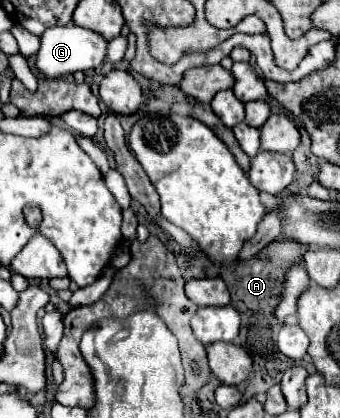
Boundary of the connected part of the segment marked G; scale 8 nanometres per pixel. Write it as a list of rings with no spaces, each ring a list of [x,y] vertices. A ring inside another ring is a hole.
[[[74,24],[70,26],[54,26],[48,28],[40,36],[40,48],[36,52],[36,70],[44,78],[64,78],[76,70],[90,70],[102,64],[106,54],[106,40],[102,36],[96,36],[96,32],[90,32],[86,28],[78,28]]]

